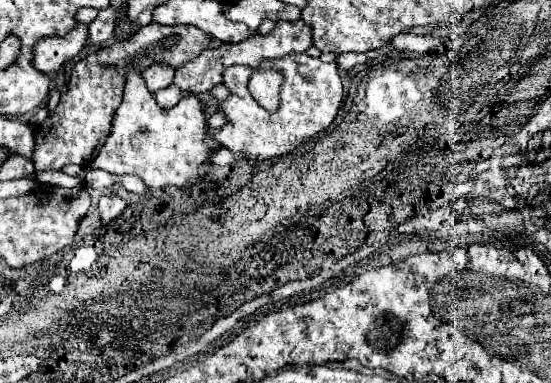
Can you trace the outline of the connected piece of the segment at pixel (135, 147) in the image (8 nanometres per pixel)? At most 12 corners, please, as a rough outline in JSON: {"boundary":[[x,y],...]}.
{"boundary":[[129,71],[121,109],[95,161],[77,177],[73,188],[86,171],[139,175],[151,189],[197,183],[207,163],[195,95],[161,109]]}

